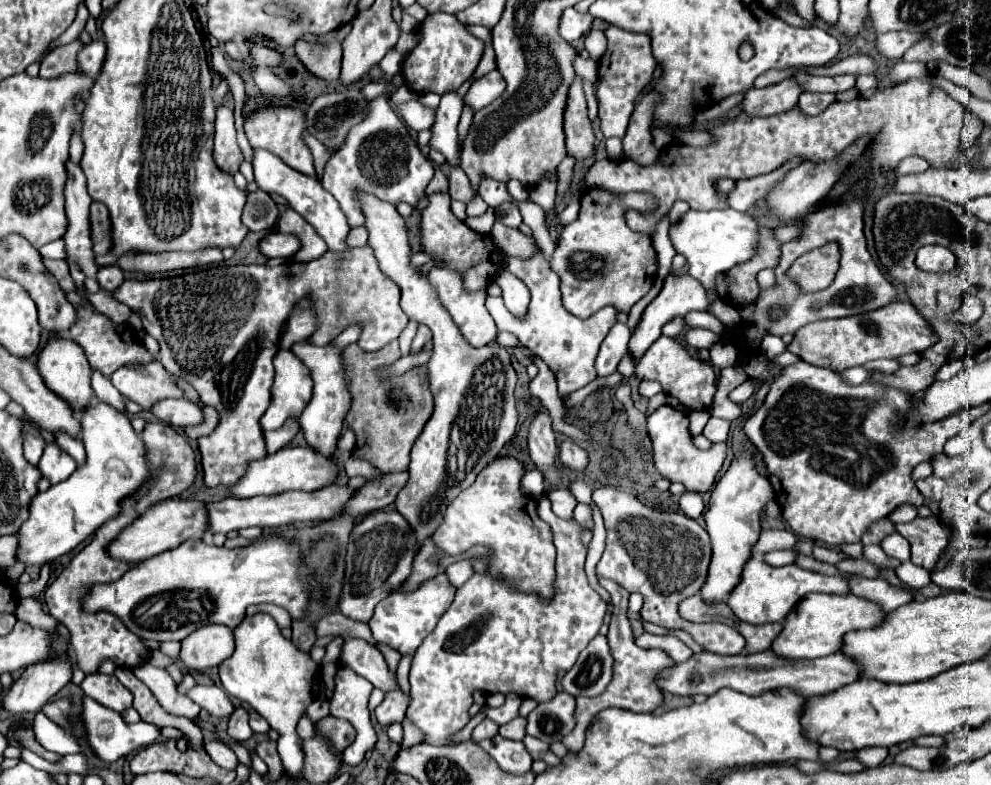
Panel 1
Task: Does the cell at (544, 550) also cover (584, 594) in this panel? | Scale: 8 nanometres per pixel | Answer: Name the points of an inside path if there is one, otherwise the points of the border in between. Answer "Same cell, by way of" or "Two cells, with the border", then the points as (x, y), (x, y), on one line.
Two cells, with the border (552, 600), (555, 595), (554, 583), (556, 580), (556, 548), (553, 544), (553, 533), (551, 527), (547, 523)

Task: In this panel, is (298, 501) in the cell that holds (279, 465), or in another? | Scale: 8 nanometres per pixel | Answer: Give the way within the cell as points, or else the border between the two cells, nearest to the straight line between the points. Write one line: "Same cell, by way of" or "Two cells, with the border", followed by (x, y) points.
Two cells, with the border (232, 497), (245, 499), (260, 495), (276, 496), (277, 494), (282, 494), (283, 492), (290, 491), (312, 492), (327, 487), (328, 485), (334, 484)

